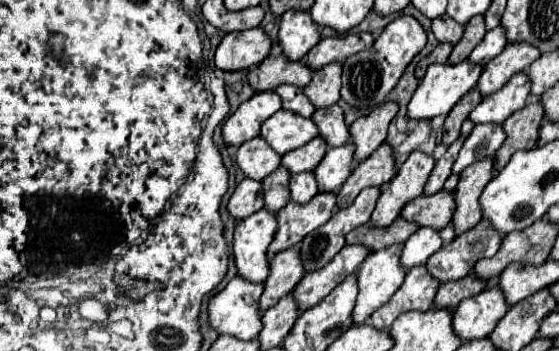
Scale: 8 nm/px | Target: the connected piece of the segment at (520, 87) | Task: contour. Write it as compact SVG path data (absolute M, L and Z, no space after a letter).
M520 72L512 76L500 90L484 96L484 100L472 110L470 120L474 124L482 122L502 124L508 116L526 106L528 96L530 96L530 78L528 74Z

